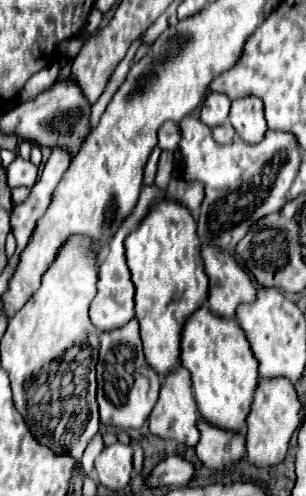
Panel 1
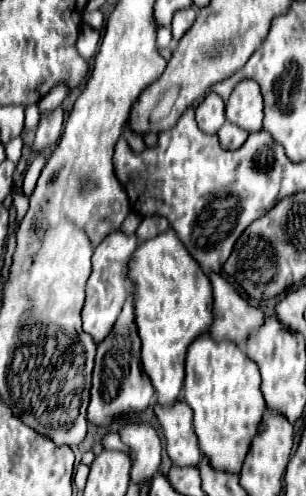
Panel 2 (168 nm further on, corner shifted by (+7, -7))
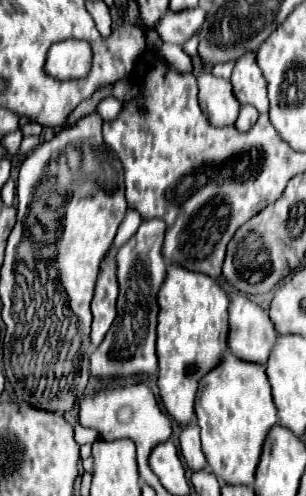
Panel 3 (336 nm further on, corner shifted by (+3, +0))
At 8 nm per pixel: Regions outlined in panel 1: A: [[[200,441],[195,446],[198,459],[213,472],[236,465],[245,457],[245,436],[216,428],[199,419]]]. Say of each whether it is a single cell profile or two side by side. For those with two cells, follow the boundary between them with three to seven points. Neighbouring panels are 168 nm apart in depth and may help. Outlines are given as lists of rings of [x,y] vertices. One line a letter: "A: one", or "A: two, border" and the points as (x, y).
A: one

